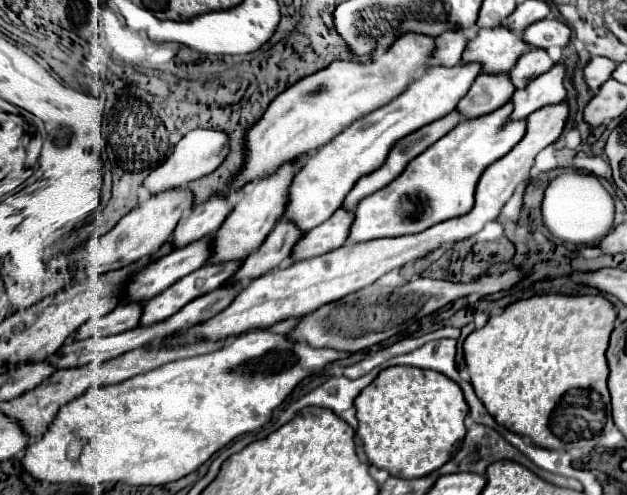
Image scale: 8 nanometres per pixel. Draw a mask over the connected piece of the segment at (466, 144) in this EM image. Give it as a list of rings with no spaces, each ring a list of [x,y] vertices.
[[[509,102],[497,112],[475,120],[461,120],[451,132],[419,154],[395,182],[363,198],[355,208],[355,222],[349,242],[369,242],[375,238],[417,234],[443,220],[463,216],[473,208],[475,186],[483,170],[505,156],[525,134],[525,120],[507,122]]]

